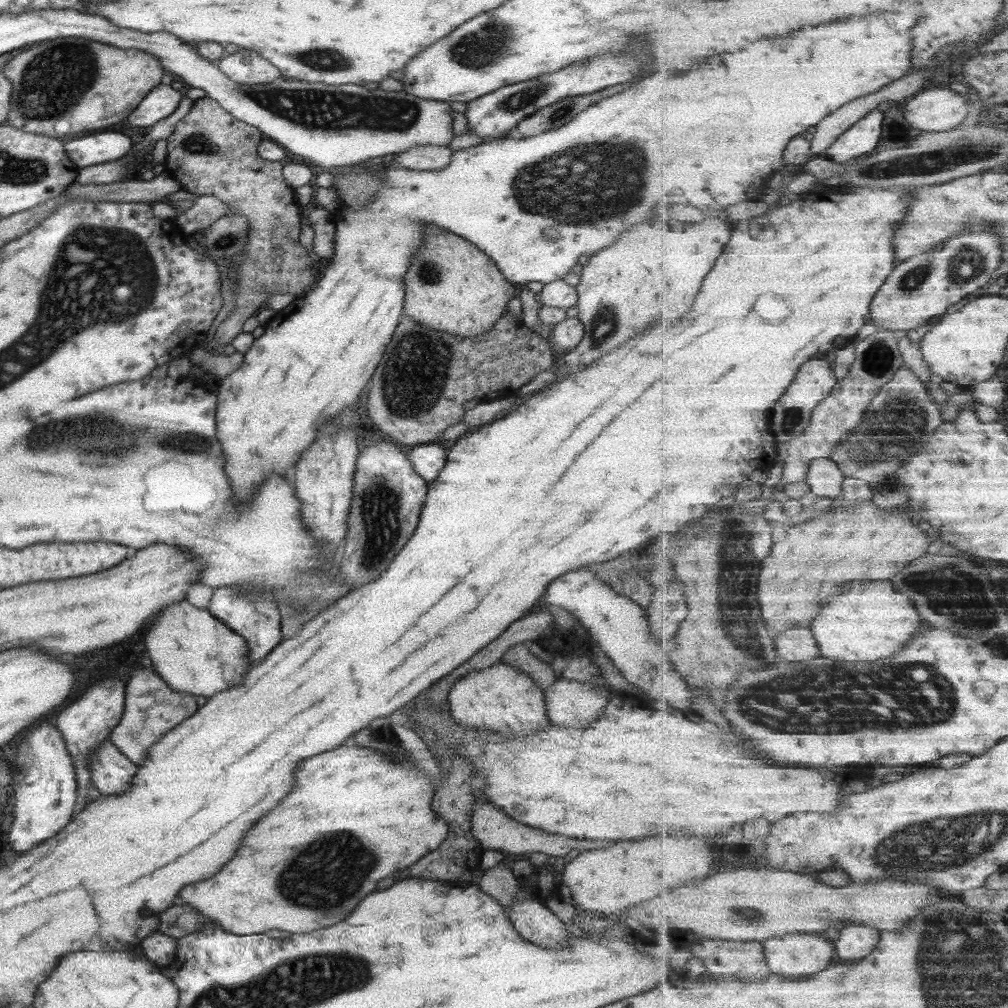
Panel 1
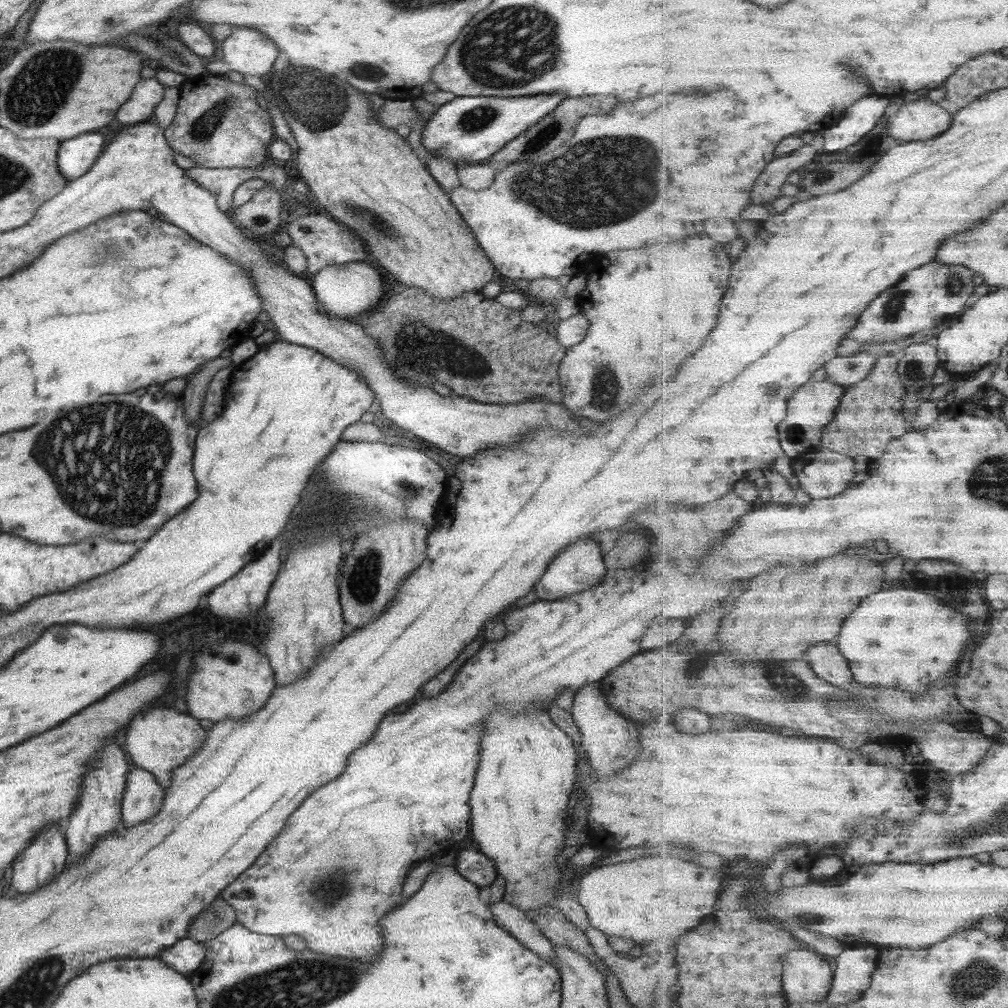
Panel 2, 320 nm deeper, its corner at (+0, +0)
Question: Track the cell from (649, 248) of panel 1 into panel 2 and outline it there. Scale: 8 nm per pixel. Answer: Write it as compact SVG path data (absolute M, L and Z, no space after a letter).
M705 230L683 242L653 244L637 250L615 250L602 256L595 270L586 274L585 286L575 297L579 312L588 320L587 334L581 342L566 349L558 366L561 405L580 420L593 422L617 418L617 414L633 406L635 398L645 386L649 386L649 382L655 378L675 376L683 362L703 348L705 338L717 326L721 300L731 276L727 246L705 236Z

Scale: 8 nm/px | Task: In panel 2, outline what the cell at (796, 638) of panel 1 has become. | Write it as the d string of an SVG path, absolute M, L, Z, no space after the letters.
M825 641L825 644L813 646L807 656L815 674L831 682L833 686L845 689L853 682L853 672L849 668L849 662L843 658L843 654L833 642L827 644Z

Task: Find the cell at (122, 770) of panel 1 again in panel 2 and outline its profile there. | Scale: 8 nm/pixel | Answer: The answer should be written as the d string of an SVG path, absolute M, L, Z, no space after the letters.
M137 767L129 769L121 801L121 826L129 828L153 818L161 808L164 791L150 772Z

